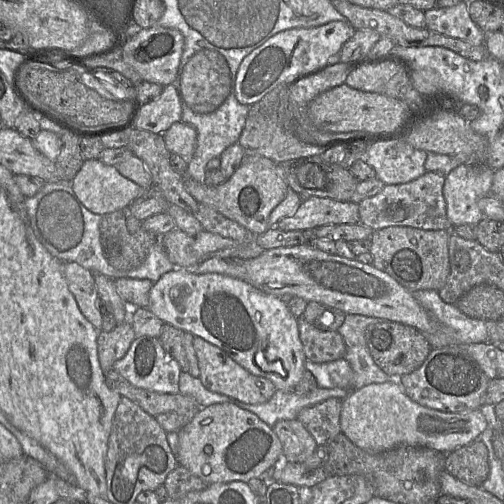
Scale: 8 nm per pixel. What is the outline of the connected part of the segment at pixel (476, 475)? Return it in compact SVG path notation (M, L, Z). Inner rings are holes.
M478 438L445 454L444 470L468 485L481 486L490 471L487 447Z

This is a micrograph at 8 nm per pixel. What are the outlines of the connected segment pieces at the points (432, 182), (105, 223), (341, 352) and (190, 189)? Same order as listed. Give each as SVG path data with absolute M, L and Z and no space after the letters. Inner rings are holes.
M428 172L405 184L385 185L378 194L365 198L359 205L360 223L373 231L391 226L406 226L423 230L448 230L452 224L447 217L443 195L446 176Z
M125 210L103 215L100 233L107 261L120 271L129 271L141 266L158 239L158 235L143 228L135 233L129 232Z
M303 317L297 320L299 337L308 360L324 363L344 358L346 346L338 331L320 330Z
M261 156L245 157L234 174L218 186L206 186L183 176L185 189L198 203L211 206L256 235L263 234L269 229L268 219L271 212L286 197L290 189L283 178L280 166Z

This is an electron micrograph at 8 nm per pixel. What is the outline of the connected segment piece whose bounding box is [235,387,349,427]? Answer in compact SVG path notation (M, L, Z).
M317 388L311 393L297 394L277 390L265 403L246 404L236 400L236 405L257 415L263 422L273 427L278 421L296 419L299 412L308 406L318 404L328 398L344 399L349 391L345 388Z

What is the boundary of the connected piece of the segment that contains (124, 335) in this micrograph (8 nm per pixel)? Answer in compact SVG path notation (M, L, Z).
M129 319L109 332L98 333L98 359L104 374L113 369L117 360L125 356L135 338Z

